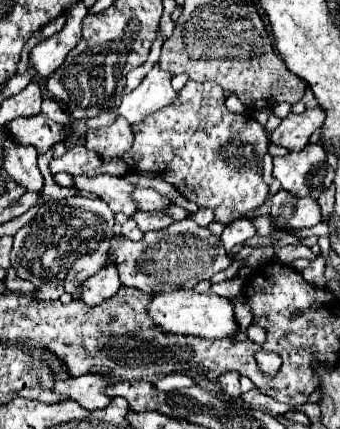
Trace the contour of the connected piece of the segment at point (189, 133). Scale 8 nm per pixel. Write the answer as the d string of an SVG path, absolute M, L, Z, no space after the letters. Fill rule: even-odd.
M189 80L167 108L161 108L139 124L133 124L133 134L135 142L131 150L123 156L129 170L147 170L159 174L163 180L173 184L177 192L189 202L197 204L199 208L211 208L215 212L215 220L221 224L231 224L245 212L259 208L269 196L269 186L263 182L261 176L261 160L269 146L265 138L265 128L257 126L253 114L229 112L225 108L223 88L219 88L219 84L215 82Z

